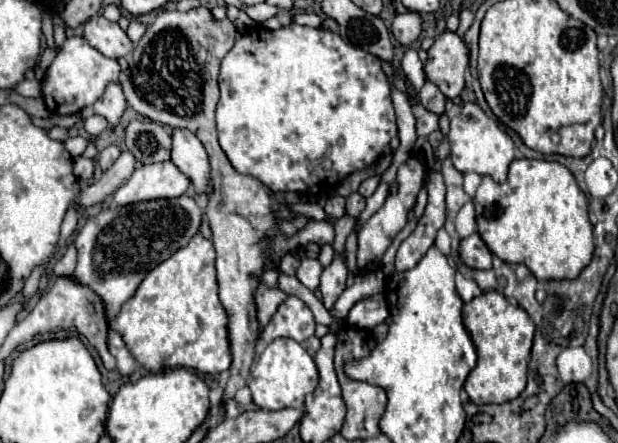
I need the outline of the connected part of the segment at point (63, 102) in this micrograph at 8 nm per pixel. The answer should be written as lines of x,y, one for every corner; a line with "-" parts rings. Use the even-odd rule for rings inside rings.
68,37
42,79
42,95
50,113
70,115
100,99
110,83
120,83
118,61
104,57
84,37

